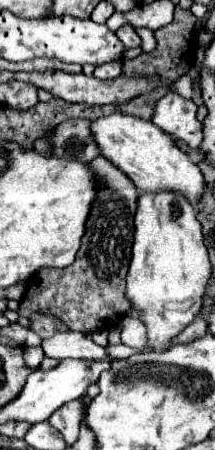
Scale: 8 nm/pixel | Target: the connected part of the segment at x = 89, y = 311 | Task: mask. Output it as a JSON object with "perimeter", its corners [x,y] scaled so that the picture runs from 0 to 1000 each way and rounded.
{"perimeter":[[[456,349],[419,362],[419,371],[456,389],[465,411],[353,580],[298,598],[177,602],[130,624],[84,682],[84,700],[102,704],[214,696],[288,713],[326,736],[372,736],[391,744],[540,727],[605,687],[605,673],[577,664],[577,638],[614,567],[623,473],[642,447],[642,420],[623,407],[558,376],[540,376],[540,367],[502,362],[502,353]]]}

